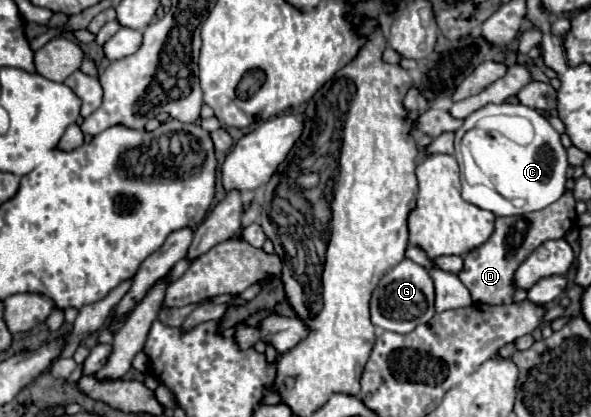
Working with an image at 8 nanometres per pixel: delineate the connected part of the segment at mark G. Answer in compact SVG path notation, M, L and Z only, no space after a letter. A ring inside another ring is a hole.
M405 258L395 268L391 268L375 288L371 298L371 320L381 330L407 334L419 324L427 324L427 320L431 320L431 316L435 314L433 298L435 298L435 290L427 268Z

